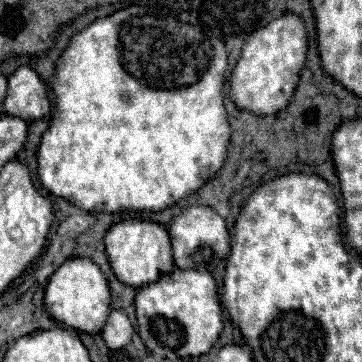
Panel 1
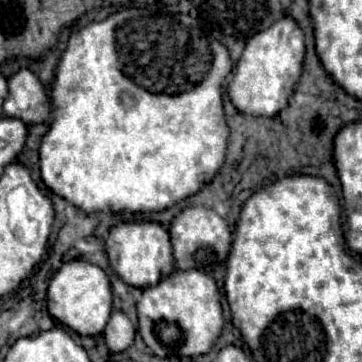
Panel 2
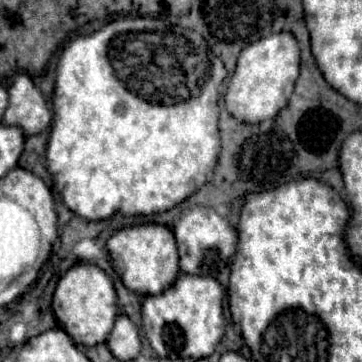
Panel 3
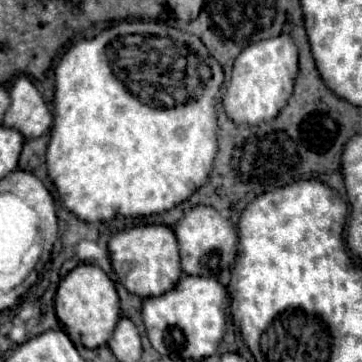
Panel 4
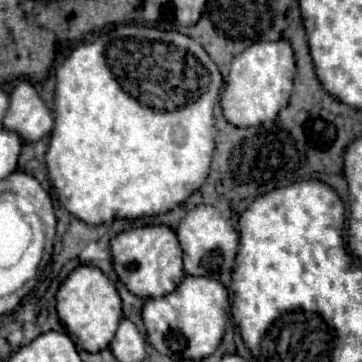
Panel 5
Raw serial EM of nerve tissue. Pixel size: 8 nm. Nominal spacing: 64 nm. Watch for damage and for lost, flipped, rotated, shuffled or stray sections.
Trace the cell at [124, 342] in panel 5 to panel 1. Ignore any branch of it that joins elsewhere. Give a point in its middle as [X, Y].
[118, 332]

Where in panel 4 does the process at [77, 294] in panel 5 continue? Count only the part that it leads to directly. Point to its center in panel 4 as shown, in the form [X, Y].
[87, 303]

